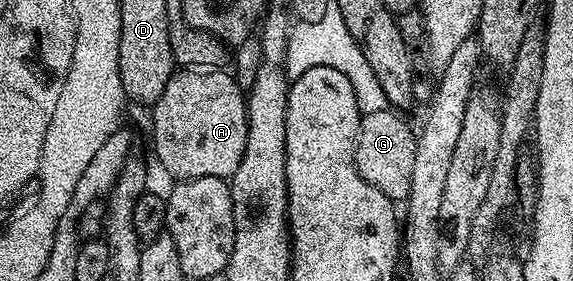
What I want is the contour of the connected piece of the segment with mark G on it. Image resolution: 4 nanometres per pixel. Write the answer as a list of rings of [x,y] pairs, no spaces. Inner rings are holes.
[[[395,110],[360,115],[359,133],[355,139],[355,165],[361,178],[393,202],[406,201],[413,182],[413,158],[417,155],[416,129],[411,129],[399,116],[402,115]]]

